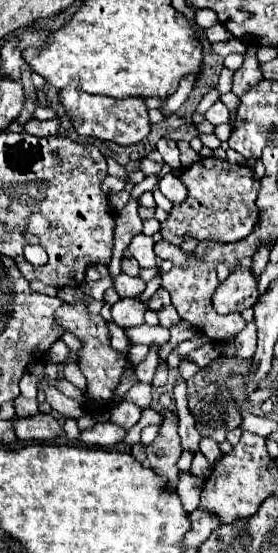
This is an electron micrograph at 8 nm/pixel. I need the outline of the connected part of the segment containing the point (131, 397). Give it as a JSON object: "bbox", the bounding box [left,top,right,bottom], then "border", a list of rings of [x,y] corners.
{"bbox":[125,382,151,408],"border":[[[137,382],[137,384],[125,394],[125,400],[135,402],[135,404],[141,406],[141,408],[149,408],[149,406],[151,406],[151,386],[149,386],[149,384],[143,384],[143,382]]]}

